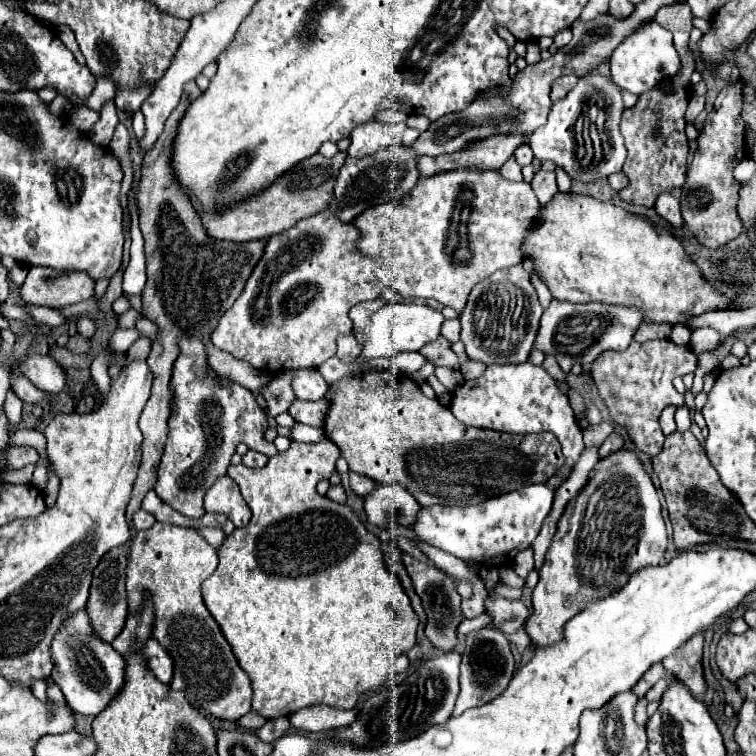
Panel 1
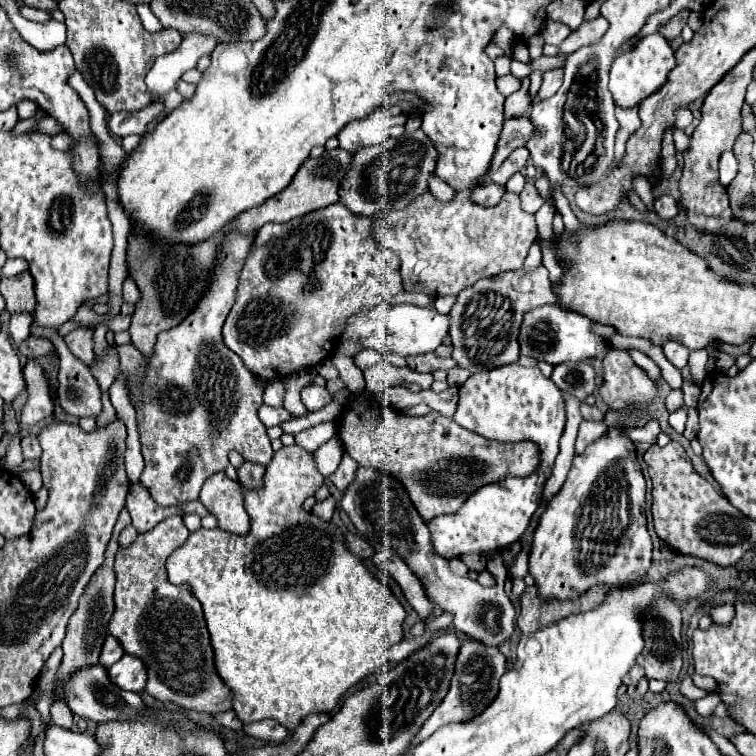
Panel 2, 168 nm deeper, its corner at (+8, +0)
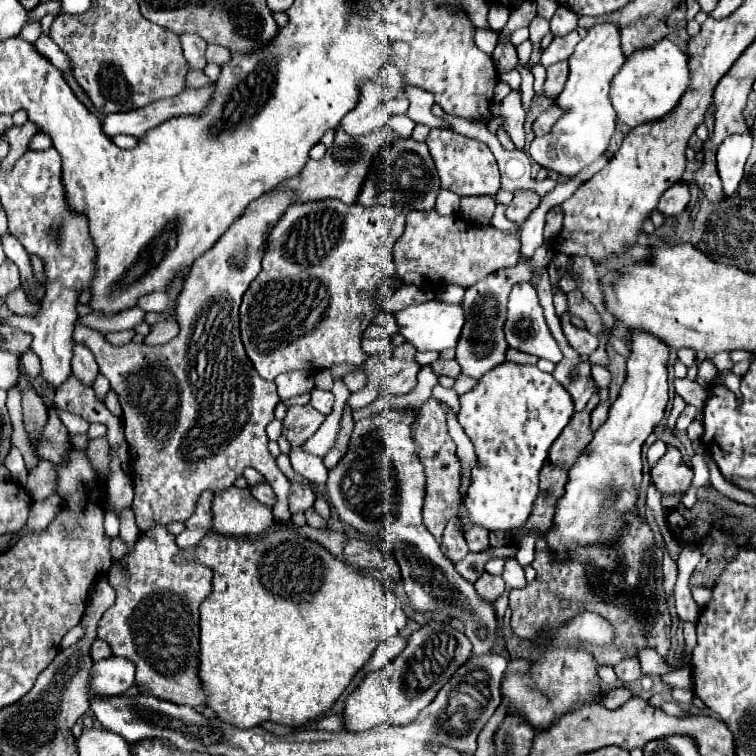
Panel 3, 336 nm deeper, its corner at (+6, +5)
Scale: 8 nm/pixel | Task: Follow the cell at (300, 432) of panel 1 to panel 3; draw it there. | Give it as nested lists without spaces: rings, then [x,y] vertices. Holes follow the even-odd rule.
[[[292,449],[292,451],[290,451],[290,461],[292,461],[294,471],[300,473],[300,475],[302,475],[304,479],[308,479],[310,483],[322,485],[322,483],[326,481],[328,469],[324,467],[324,463],[322,463],[320,457],[308,455],[304,449]]]

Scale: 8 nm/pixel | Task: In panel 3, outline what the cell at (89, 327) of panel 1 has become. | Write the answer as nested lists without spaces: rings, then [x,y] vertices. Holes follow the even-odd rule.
[[[76,343],[74,345],[74,359],[72,359],[72,373],[76,375],[76,379],[80,379],[86,387],[90,387],[98,375],[98,365],[94,361],[92,351],[88,351],[88,347]]]

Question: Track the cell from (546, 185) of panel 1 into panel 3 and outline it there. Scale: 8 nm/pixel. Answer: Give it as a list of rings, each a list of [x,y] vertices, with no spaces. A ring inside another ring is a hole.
[[[522,191],[522,193],[516,193],[512,203],[506,207],[506,217],[512,221],[512,223],[524,223],[526,217],[538,207],[540,199],[536,193],[528,193],[528,191]]]

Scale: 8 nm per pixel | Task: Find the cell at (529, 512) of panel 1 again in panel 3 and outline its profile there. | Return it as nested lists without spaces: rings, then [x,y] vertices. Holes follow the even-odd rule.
[[[504,361],[502,365],[490,369],[478,381],[476,389],[462,395],[460,403],[462,409],[458,415],[458,423],[472,441],[478,457],[478,465],[476,469],[472,469],[472,485],[466,497],[470,519],[476,525],[486,527],[488,531],[514,531],[526,523],[534,499],[538,497],[538,475],[548,457],[550,445],[556,441],[560,431],[574,415],[570,393],[550,373],[540,371],[536,365],[518,365]]]

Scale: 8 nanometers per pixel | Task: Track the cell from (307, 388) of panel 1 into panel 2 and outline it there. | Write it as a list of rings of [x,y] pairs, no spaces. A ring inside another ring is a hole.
[[[308,384],[302,388],[302,402],[308,408],[308,412],[316,412],[322,406],[326,406],[330,402],[330,394],[326,392],[326,388],[316,386],[316,384]]]

